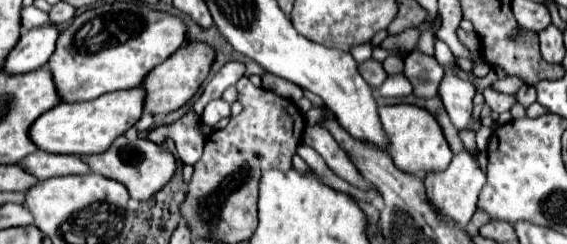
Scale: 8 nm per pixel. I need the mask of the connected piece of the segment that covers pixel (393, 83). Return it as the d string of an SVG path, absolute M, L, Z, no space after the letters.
M391 75L379 89L381 97L407 97L413 93L411 83L407 83L405 75Z

